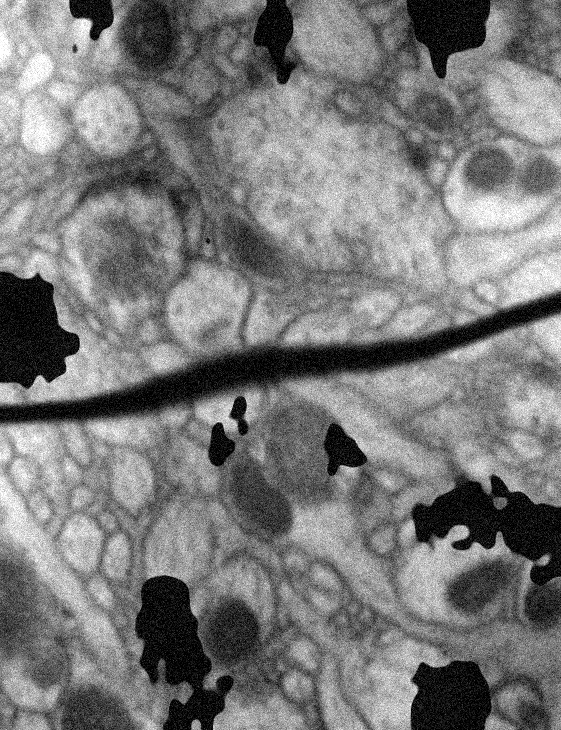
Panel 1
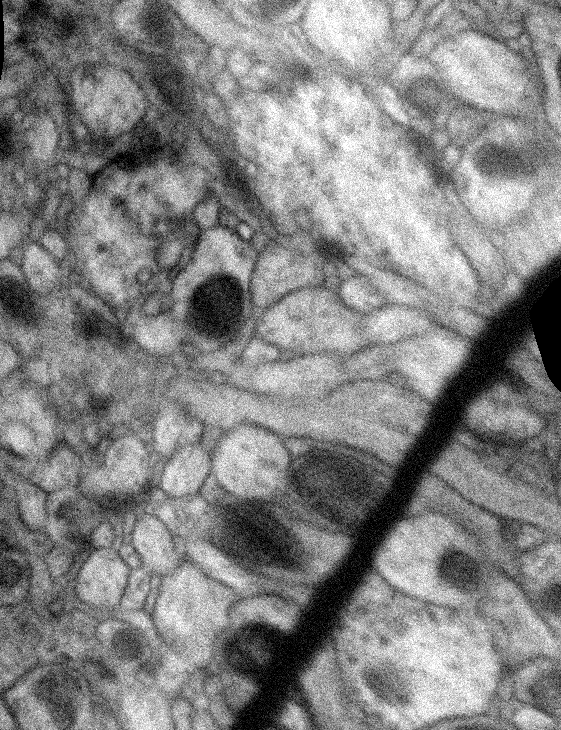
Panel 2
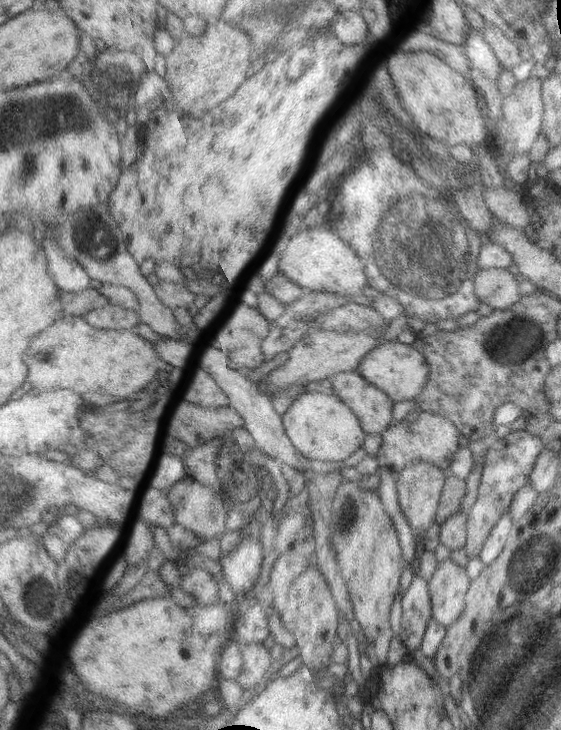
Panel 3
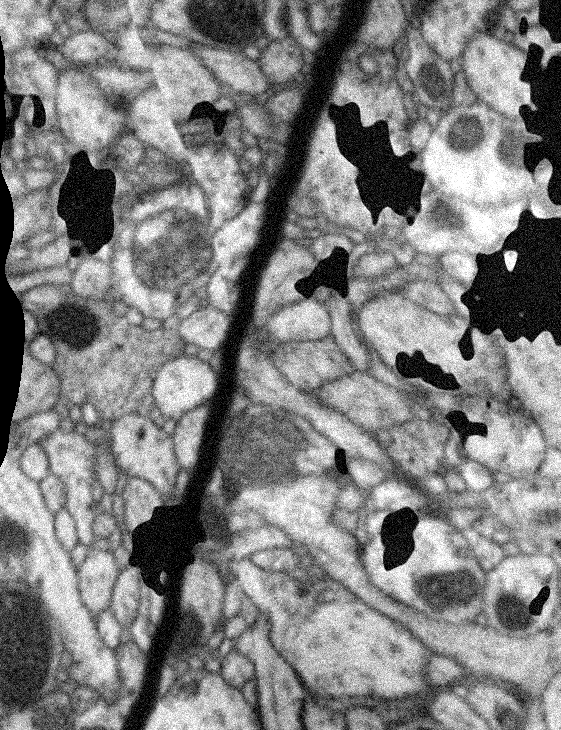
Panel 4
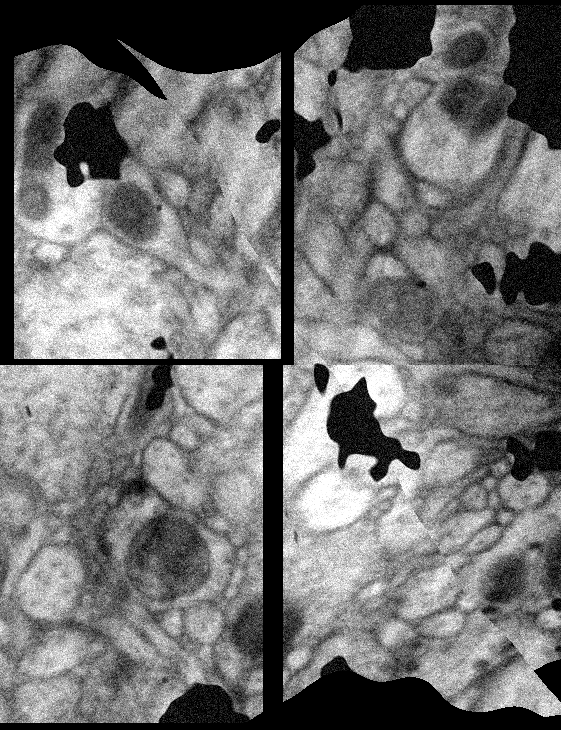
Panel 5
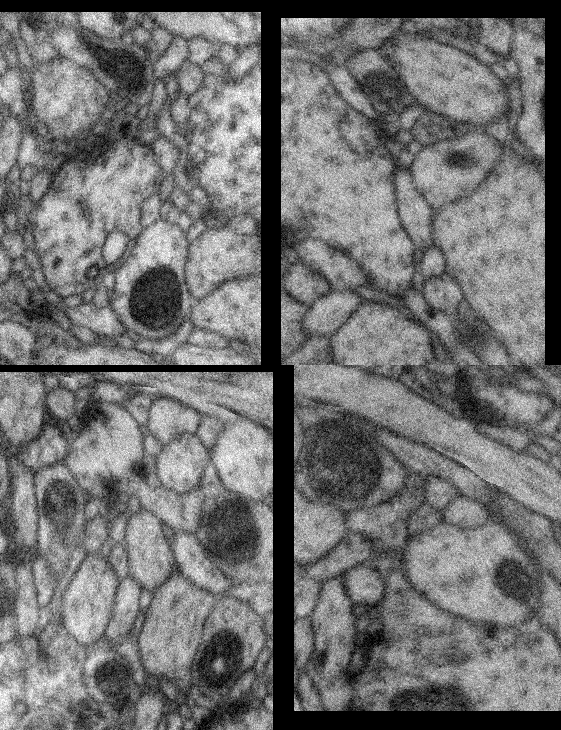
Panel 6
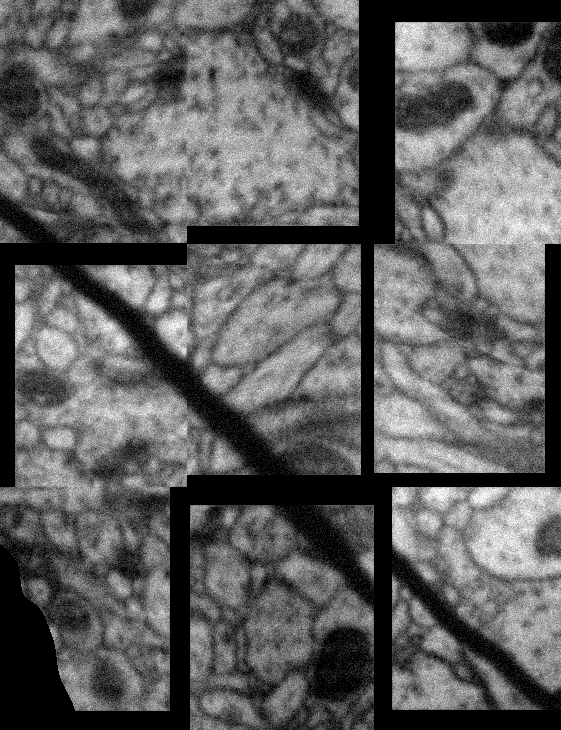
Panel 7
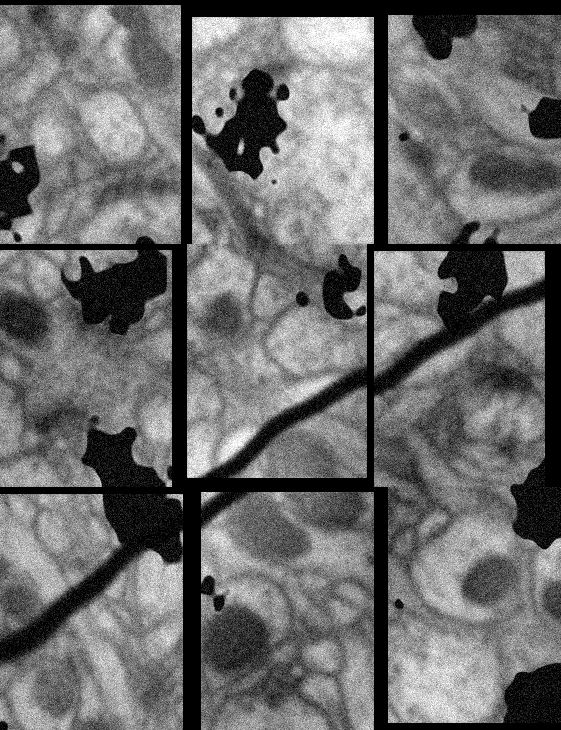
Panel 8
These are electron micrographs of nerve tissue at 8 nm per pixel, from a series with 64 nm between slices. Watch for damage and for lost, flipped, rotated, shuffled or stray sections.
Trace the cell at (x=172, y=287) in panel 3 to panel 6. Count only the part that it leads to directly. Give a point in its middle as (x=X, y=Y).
(x=305, y=286)

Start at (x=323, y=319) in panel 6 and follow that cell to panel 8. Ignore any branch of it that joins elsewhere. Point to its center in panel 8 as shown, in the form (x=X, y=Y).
(x=386, y=340)

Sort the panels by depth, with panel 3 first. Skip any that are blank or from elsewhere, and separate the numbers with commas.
3, 5, 4, 1, 8, 7, 2, 6

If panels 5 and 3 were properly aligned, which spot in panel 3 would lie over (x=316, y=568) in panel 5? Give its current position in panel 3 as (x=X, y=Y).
(x=465, y=372)

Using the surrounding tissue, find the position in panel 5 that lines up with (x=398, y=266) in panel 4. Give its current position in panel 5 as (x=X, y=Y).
(x=204, y=247)

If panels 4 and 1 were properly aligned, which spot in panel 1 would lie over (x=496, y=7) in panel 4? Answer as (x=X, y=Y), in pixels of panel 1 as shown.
(x=525, y=31)

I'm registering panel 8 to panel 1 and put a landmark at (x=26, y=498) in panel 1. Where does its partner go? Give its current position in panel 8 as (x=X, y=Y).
(x=59, y=559)

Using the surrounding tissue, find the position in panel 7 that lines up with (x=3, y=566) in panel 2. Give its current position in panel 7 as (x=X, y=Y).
(x=69, y=612)

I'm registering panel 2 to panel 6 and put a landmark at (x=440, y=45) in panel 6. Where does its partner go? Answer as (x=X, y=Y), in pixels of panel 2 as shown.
(x=461, y=30)

